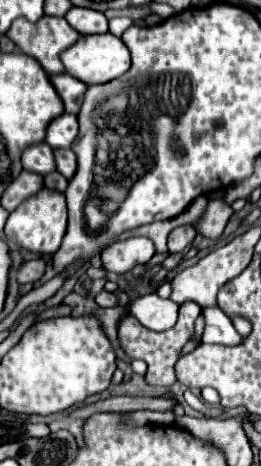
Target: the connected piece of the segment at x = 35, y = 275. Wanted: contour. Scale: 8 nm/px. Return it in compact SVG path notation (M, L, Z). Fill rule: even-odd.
M42 258L24 262L20 272L18 272L18 282L20 284L34 284L34 282L38 282L42 278L44 272L46 272L46 262Z

